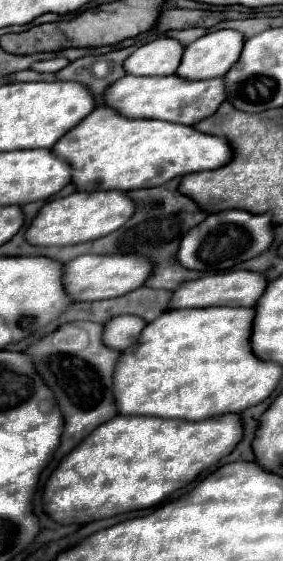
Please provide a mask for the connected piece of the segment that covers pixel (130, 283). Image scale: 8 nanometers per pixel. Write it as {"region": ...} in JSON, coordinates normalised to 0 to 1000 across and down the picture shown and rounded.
{"region":[[[286,455],[216,476],[216,504],[230,522],[258,537],[357,537],[428,529],[449,519],[505,512],[505,497],[519,497],[534,483],[534,469],[519,462],[491,462],[491,455]]]}

